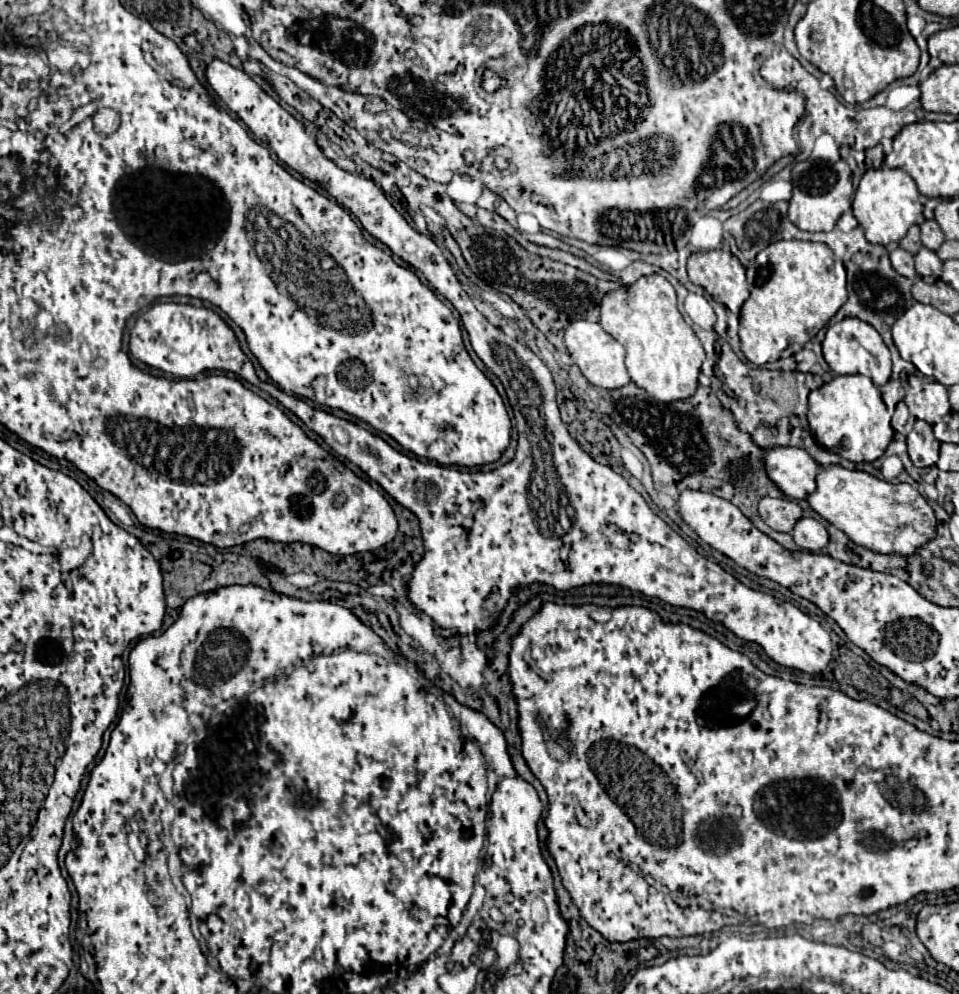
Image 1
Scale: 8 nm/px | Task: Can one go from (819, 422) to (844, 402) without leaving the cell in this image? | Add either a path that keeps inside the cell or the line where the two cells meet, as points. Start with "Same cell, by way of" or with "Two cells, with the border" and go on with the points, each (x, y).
Same cell, by way of (830, 411)

